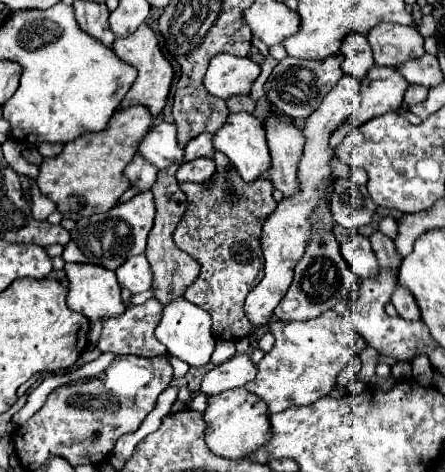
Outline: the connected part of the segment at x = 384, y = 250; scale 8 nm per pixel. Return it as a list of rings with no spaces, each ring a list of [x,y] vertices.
[[[375,230],[375,234],[370,237],[371,244],[373,244],[373,250],[377,254],[377,260],[379,260],[379,266],[381,268],[399,268],[401,264],[401,256],[397,254],[395,250],[395,244],[391,238],[387,238],[383,232]]]

